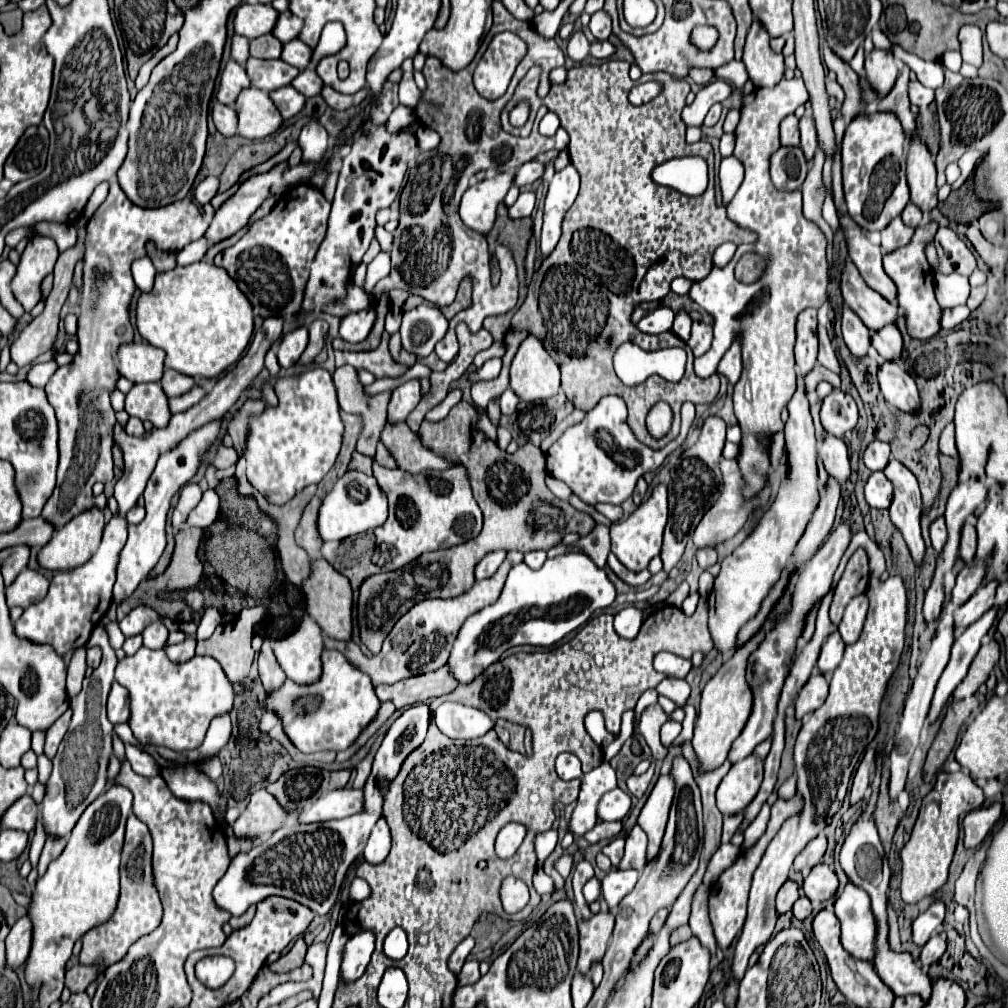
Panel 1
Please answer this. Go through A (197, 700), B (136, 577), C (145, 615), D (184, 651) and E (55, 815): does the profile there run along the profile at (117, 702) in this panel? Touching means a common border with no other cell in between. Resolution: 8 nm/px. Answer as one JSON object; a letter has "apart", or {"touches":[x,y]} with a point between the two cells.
{"A":{"touches":[128,698]},"B":"apart","C":"apart","D":"apart","E":{"touches":[106,705]}}

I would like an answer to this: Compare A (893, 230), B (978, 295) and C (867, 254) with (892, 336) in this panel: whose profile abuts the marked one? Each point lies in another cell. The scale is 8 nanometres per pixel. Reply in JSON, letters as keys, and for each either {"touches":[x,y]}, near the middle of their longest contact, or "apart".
{"A":"apart","B":"apart","C":"apart"}

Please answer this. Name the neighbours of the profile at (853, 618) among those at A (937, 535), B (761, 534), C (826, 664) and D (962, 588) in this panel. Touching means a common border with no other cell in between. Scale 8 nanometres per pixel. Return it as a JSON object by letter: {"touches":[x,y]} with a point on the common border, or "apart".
{"A":"apart","B":"apart","C":{"touches":[841,637]},"D":"apart"}

